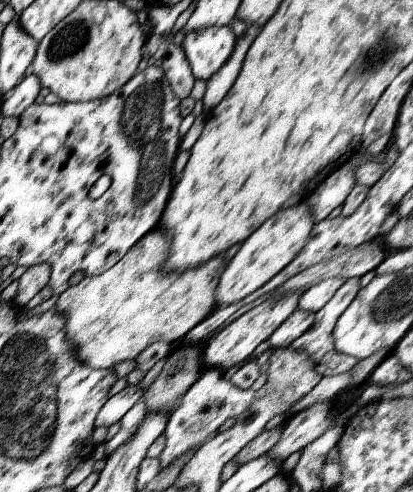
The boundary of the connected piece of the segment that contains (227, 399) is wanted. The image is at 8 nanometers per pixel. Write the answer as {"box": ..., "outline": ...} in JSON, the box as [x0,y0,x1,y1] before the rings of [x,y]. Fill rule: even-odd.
{"box":[160,367,255,470],"outline":[[[218,367],[204,368],[200,378],[181,396],[178,406],[171,412],[165,431],[166,442],[160,458],[161,470],[174,459],[182,460],[194,448],[200,448],[210,432],[218,429],[226,420],[235,419],[249,404],[252,404],[255,391],[242,390],[224,379],[224,371]]]}

